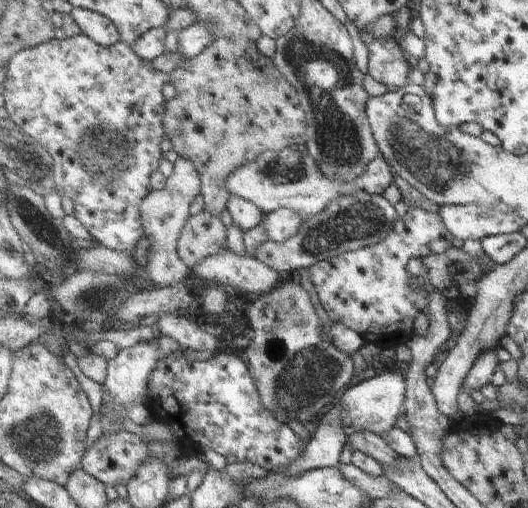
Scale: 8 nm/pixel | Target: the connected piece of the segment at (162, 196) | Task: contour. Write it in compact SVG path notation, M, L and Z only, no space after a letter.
M180 155L174 163L172 174L167 178L166 189L152 190L142 204L142 225L145 226L146 241L150 241L150 278L156 288L188 279L190 268L178 255L178 239L186 222L190 219L190 206L201 193L202 177L190 159Z

